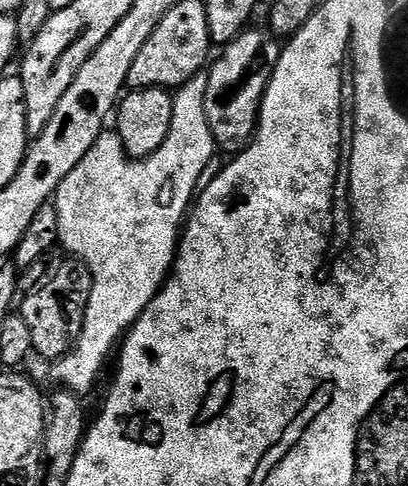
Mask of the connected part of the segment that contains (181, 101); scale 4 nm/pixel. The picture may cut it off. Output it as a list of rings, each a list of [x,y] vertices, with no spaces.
[[[199,72],[176,90],[171,131],[167,131],[163,147],[159,147],[159,151],[155,151],[150,157],[134,159],[128,156],[121,136],[115,131],[106,131],[101,134],[95,147],[91,147],[91,151],[83,155],[83,160],[77,164],[75,171],[71,171],[71,175],[67,175],[63,183],[59,183],[55,194],[59,215],[59,241],[62,246],[65,244],[66,254],[72,255],[89,268],[93,276],[93,286],[91,299],[87,303],[83,331],[73,352],[58,357],[48,368],[53,376],[54,386],[71,391],[77,397],[88,398],[87,395],[92,391],[97,376],[104,371],[105,364],[109,361],[109,352],[118,348],[119,342],[139,319],[141,312],[163,288],[165,279],[173,268],[173,258],[177,255],[183,222],[202,184],[201,176],[204,175],[213,153],[215,154],[215,142],[205,110],[208,86],[208,76]]]

